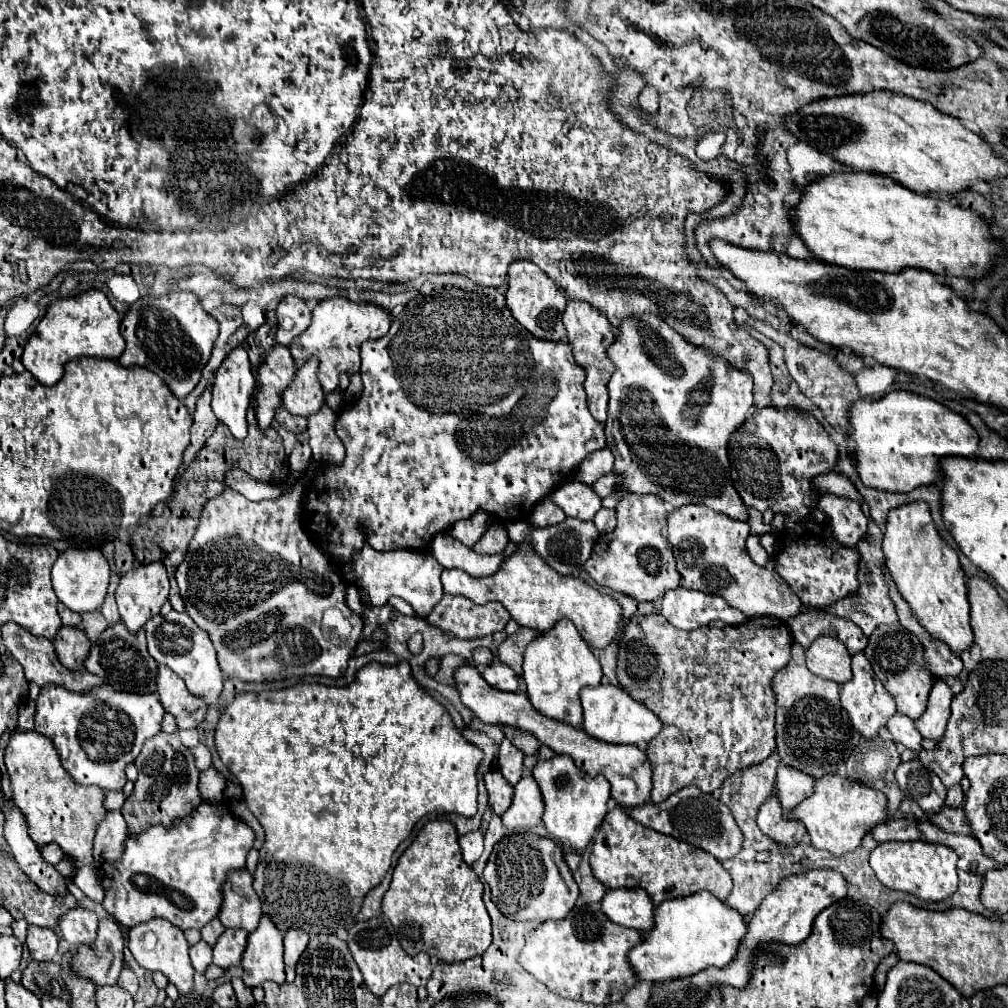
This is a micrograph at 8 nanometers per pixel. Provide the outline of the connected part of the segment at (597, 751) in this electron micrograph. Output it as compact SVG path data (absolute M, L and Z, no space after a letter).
M463 663L455 669L455 687L459 691L461 703L467 705L483 723L495 723L495 725L511 725L517 729L523 729L527 733L533 733L543 745L551 747L557 755L569 755L573 757L575 765L585 771L587 775L605 775L611 783L611 797L619 805L635 807L641 803L651 801L651 767L647 765L645 753L637 745L611 745L605 741L597 741L589 737L583 729L575 729L567 723L549 719L535 711L527 695L519 693L499 693L497 689L491 689L477 671L475 665Z

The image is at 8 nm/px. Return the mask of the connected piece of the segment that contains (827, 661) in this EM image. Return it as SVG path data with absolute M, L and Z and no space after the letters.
M819 637L805 651L807 667L815 675L835 681L839 685L851 679L851 655L835 637Z

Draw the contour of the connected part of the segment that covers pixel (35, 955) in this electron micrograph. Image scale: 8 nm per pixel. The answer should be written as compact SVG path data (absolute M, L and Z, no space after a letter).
M29 927L27 929L27 947L29 947L31 959L35 959L35 961L49 961L57 953L59 937L55 935L53 929Z

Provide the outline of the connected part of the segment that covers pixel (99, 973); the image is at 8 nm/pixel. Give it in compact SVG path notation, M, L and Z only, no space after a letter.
M99 919L97 939L91 945L81 945L71 951L71 971L75 973L75 957L81 967L83 979L95 983L95 987L117 985L123 969L125 939L119 925L113 919Z

